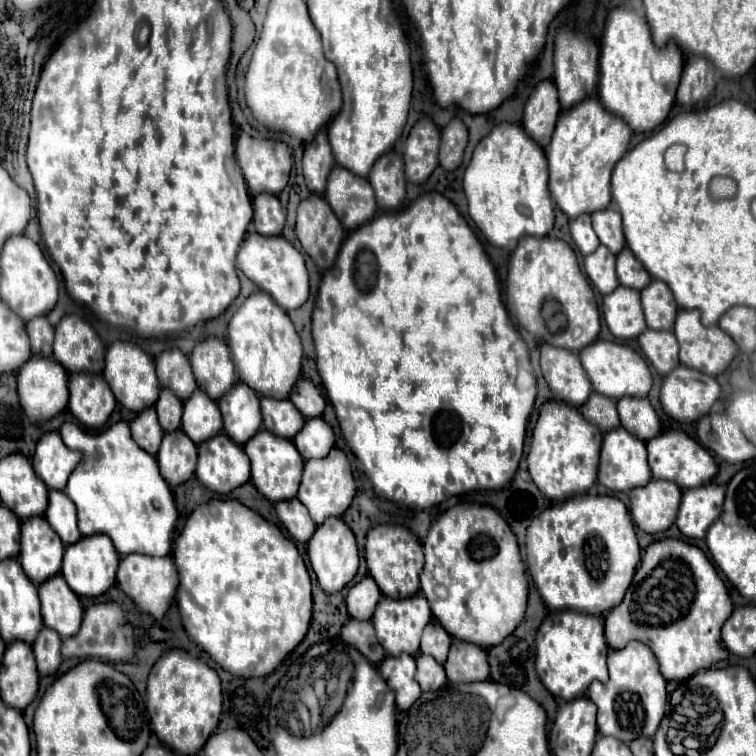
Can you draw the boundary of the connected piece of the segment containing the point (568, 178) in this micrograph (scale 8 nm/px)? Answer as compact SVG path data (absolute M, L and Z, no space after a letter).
M587 97L573 109L561 113L561 117L557 119L553 141L547 145L545 153L549 161L551 197L569 219L579 217L581 213L593 213L597 209L609 207L611 171L627 151L629 141L629 125L625 125L621 117L613 117L613 113L609 113L597 97Z

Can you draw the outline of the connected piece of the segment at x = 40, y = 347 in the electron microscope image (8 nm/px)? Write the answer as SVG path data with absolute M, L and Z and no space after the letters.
M45 315L27 321L27 333L35 355L43 355L43 357L53 355L53 325L47 321Z

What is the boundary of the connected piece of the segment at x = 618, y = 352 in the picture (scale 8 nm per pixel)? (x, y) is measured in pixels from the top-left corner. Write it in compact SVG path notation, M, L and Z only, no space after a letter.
M597 339L591 345L583 347L581 353L581 365L587 371L591 383L593 383L593 391L611 397L611 399L621 399L625 395L631 397L647 397L649 389L651 389L651 371L647 367L647 363L643 361L643 357L631 349L629 345L623 343L615 343L615 341L603 341Z

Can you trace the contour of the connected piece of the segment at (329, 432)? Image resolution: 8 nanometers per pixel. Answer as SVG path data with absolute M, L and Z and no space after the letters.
M321 417L307 419L303 429L293 437L295 447L303 455L303 459L321 459L329 453L335 443L333 429Z

